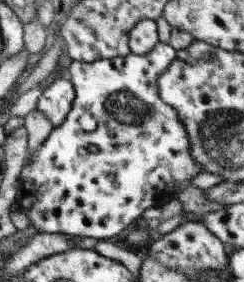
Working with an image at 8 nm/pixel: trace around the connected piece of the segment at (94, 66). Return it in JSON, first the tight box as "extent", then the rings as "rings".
{"extent":[16,43,203,243],"rings":[[[159,43],[150,53],[147,54],[128,54],[126,57],[113,57],[113,59],[95,58],[93,61],[80,62],[73,60],[69,65],[66,75],[71,83],[73,83],[76,92],[72,109],[67,114],[65,120],[60,126],[55,126],[50,136],[43,142],[40,149],[28,157],[26,165],[23,166],[19,176],[18,191],[16,193],[16,201],[21,213],[27,215],[27,219],[31,221],[35,229],[45,233],[67,234],[76,236],[80,240],[88,243],[94,243],[101,239],[114,237],[119,235],[123,229],[127,229],[137,217],[143,215],[150,206],[160,207],[167,203],[172,197],[177,197],[182,189],[187,188],[191,183],[191,178],[203,171],[201,165],[195,163],[195,159],[191,157],[189,139],[185,131],[179,115],[169,103],[165,103],[159,95],[159,86],[157,79],[166,71],[172,61],[175,59],[177,51],[168,45],[168,43]]]}

